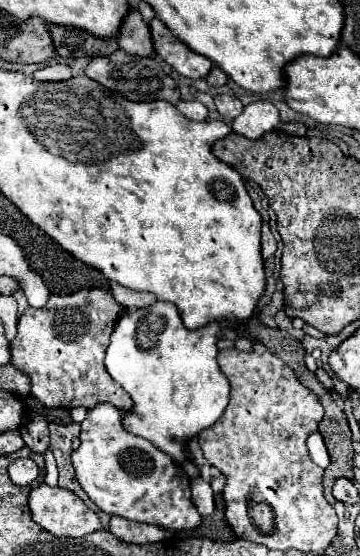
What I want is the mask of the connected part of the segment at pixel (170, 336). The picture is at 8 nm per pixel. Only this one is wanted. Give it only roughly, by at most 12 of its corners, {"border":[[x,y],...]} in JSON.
{"border":[[170,301],[118,319],[106,369],[124,429],[176,463],[230,385],[212,321]]}

